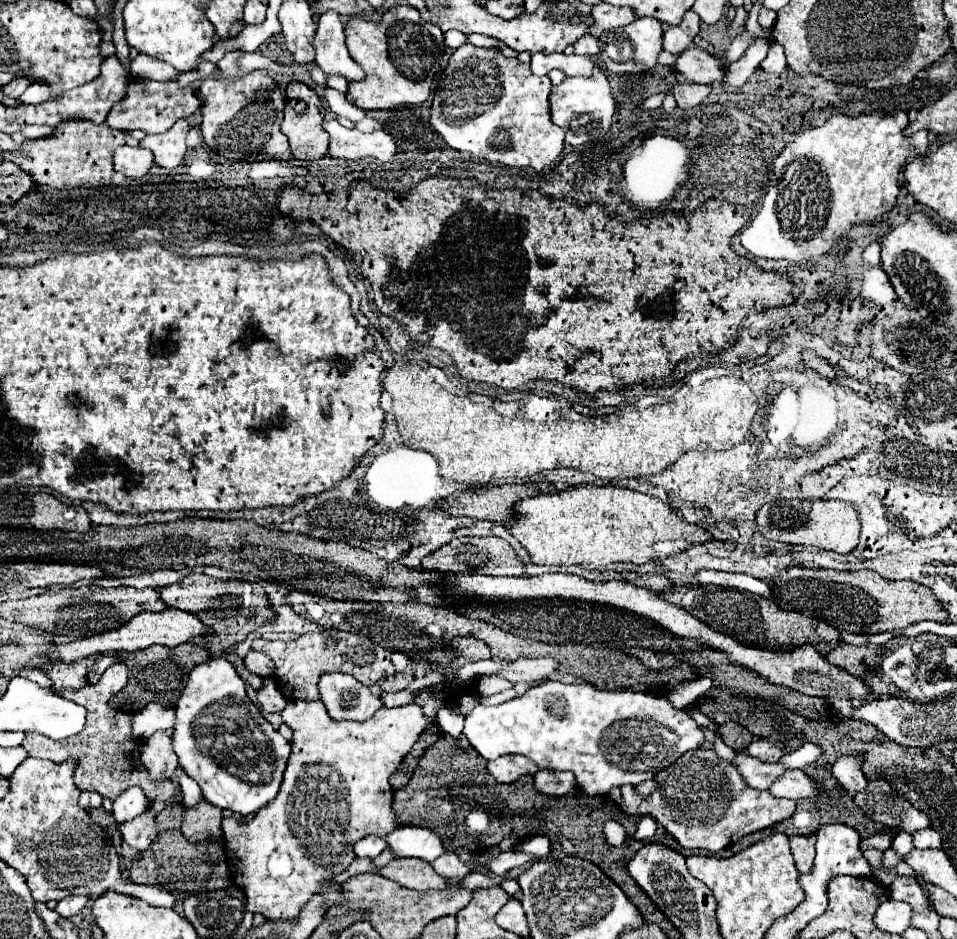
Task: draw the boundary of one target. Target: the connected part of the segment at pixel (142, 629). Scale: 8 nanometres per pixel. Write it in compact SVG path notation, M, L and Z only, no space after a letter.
M165 609L161 613L153 613L153 611L143 611L139 615L135 615L129 623L125 623L123 627L115 629L115 631L107 631L101 635L93 635L93 637L85 637L79 641L71 641L71 643L61 643L61 645L53 645L51 653L59 653L61 661L79 661L83 657L95 655L95 653L109 653L109 651L137 651L137 649L147 649L153 643L157 645L165 645L165 647L177 647L181 643L191 643L195 637L201 637L205 633L213 633L209 627L205 627L201 623L201 619L197 619L193 613L181 611L181 609Z

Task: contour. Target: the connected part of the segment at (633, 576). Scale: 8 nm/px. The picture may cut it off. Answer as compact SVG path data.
M601 571L601 581L609 581L609 579L625 579L629 583L641 585L653 593L663 593L669 591L671 581L663 575L637 575L637 573L615 573L615 571Z

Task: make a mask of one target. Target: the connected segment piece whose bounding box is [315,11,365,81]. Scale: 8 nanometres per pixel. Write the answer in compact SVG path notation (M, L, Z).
M335 11L321 15L315 35L315 51L317 65L325 75L339 75L347 81L361 81L365 77L365 71L351 59L347 51L341 17Z

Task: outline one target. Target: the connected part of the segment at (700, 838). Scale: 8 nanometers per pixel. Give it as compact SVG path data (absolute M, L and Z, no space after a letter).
M697 749L675 759L655 777L657 789L647 799L637 797L633 785L621 785L619 807L631 815L651 815L659 821L681 847L721 851L737 839L771 827L795 813L797 801L777 799L769 791L759 791L745 785L737 769L717 757L713 749Z

